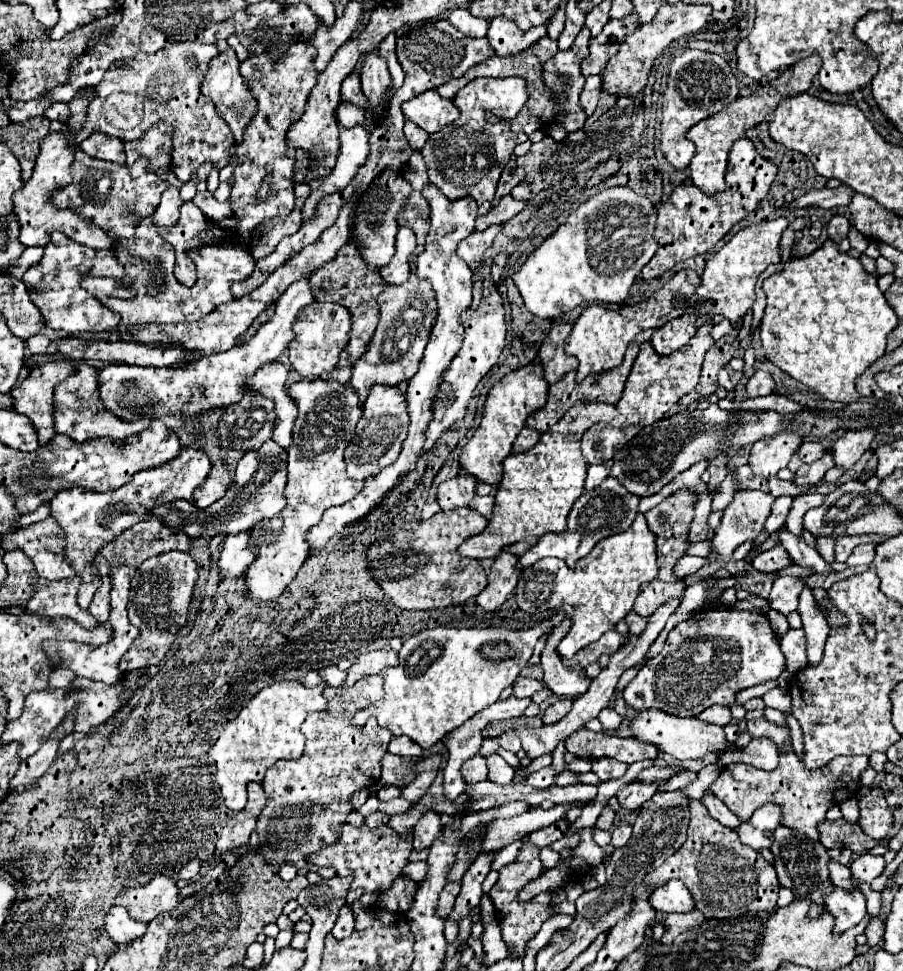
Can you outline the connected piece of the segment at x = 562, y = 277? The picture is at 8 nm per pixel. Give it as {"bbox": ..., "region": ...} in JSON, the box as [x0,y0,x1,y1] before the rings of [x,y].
{"bbox":[512,185,656,319],"region":[[[628,185],[608,187],[584,201],[552,235],[548,235],[528,255],[520,271],[514,273],[512,279],[524,299],[526,309],[540,319],[554,319],[582,303],[622,303],[628,297],[630,287],[640,275],[642,267],[656,255],[656,219],[656,205],[648,197],[634,193],[634,189]]]}

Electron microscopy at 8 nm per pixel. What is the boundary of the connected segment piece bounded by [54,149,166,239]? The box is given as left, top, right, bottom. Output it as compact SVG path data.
M76 149L74 165L70 165L72 183L66 185L66 189L58 189L58 193L54 193L54 205L58 205L58 209L74 209L74 213L90 219L112 239L132 237L138 221L154 213L160 203L160 195L166 189L166 183L160 181L160 177L146 167L146 159L136 161L128 169L126 165L94 159L82 149Z

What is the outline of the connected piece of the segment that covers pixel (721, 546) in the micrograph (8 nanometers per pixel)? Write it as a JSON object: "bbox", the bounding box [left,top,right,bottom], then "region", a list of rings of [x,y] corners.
{"bbox":[706,491,774,565],"region":[[[740,491],[736,493],[734,501],[724,509],[722,525],[712,537],[712,553],[706,557],[706,565],[712,563],[728,563],[732,559],[734,549],[744,541],[756,541],[756,537],[764,529],[764,521],[770,515],[770,507],[774,503],[774,495],[762,493],[762,491]]]}

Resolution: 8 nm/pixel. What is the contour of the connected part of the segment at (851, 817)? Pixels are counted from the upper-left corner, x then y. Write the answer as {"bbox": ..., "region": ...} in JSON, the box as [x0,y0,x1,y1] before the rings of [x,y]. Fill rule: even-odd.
{"bbox":[840,797,858,821],"region":[[[850,797],[848,801],[844,801],[842,805],[840,805],[840,811],[842,811],[842,817],[846,819],[846,821],[858,821],[858,801],[856,801],[856,797]]]}

